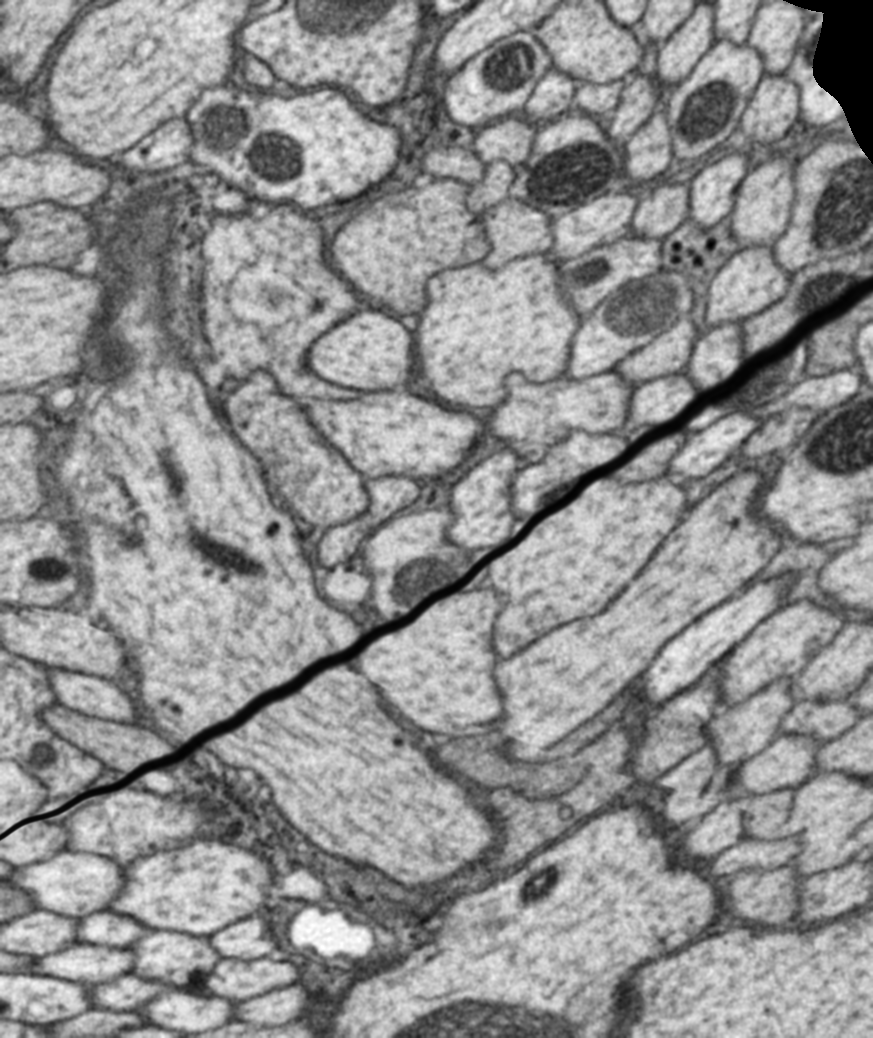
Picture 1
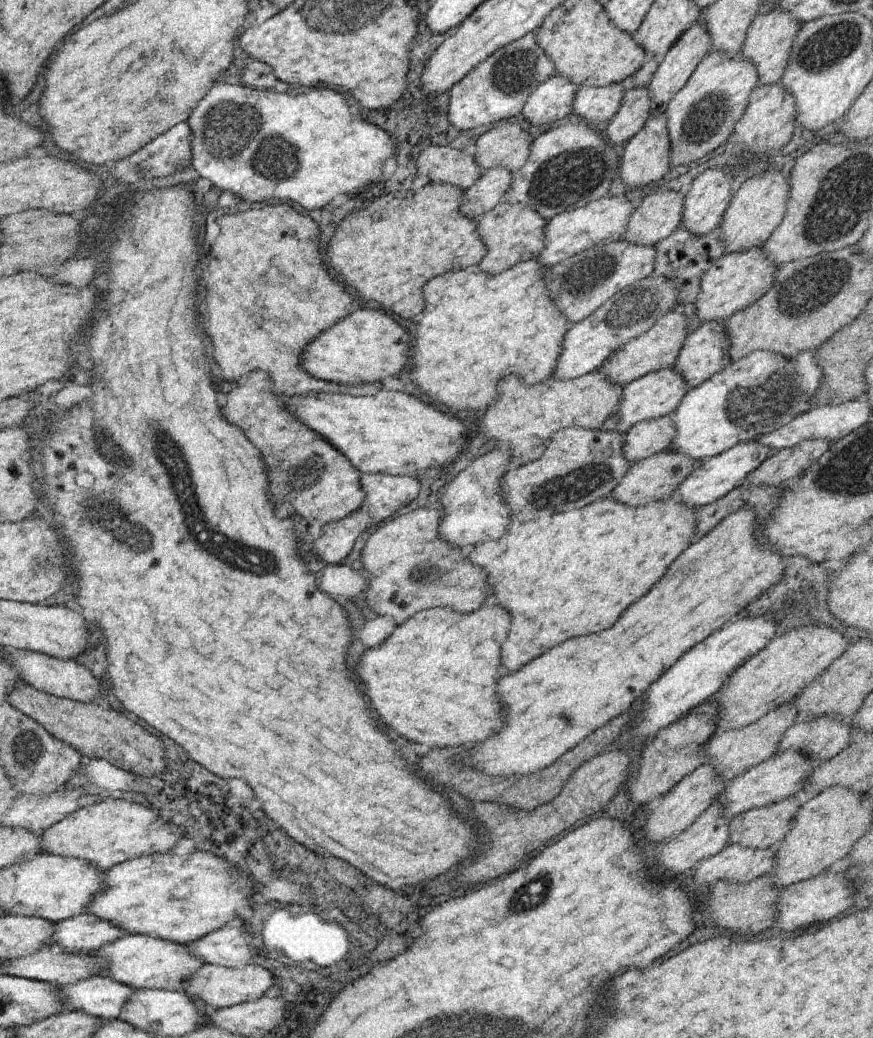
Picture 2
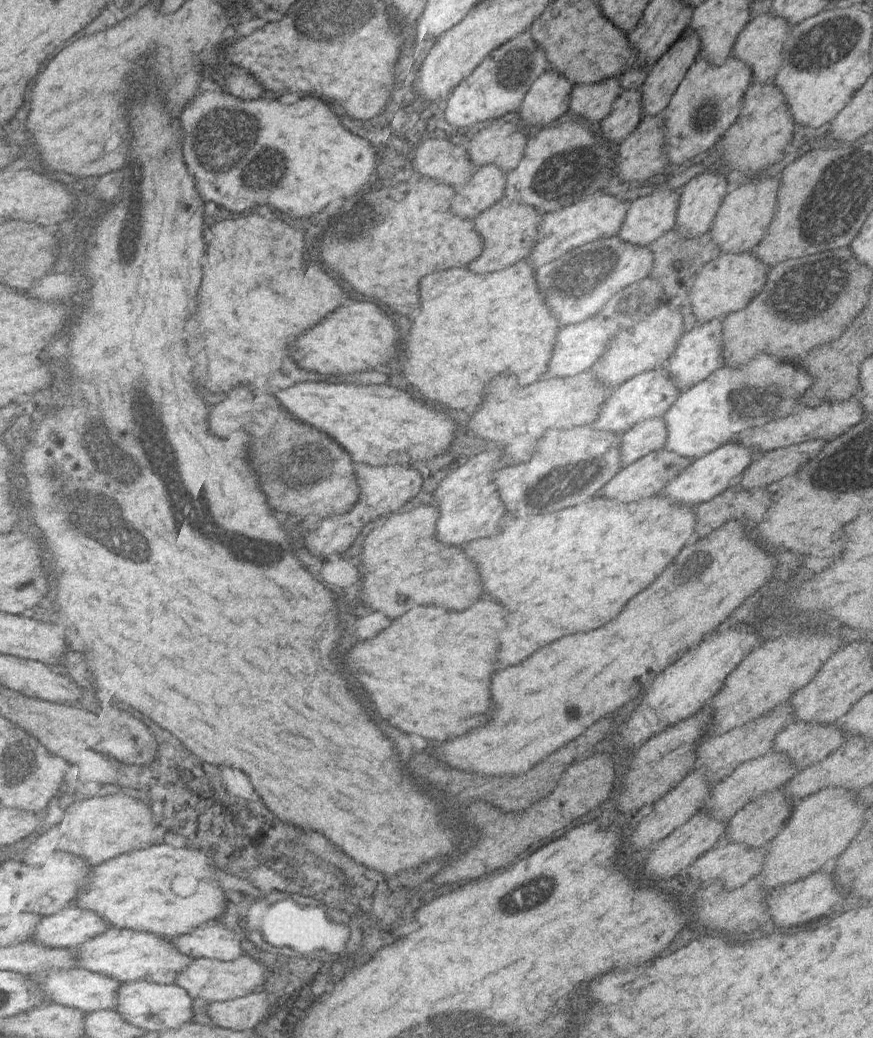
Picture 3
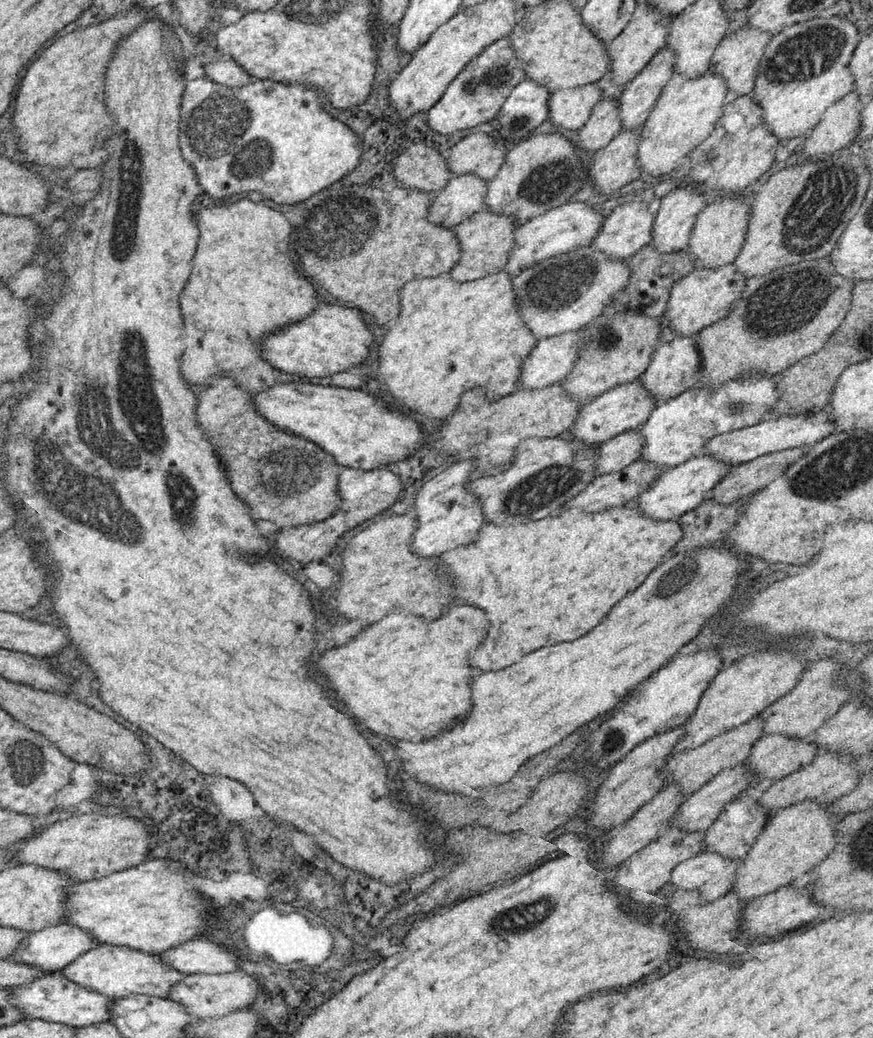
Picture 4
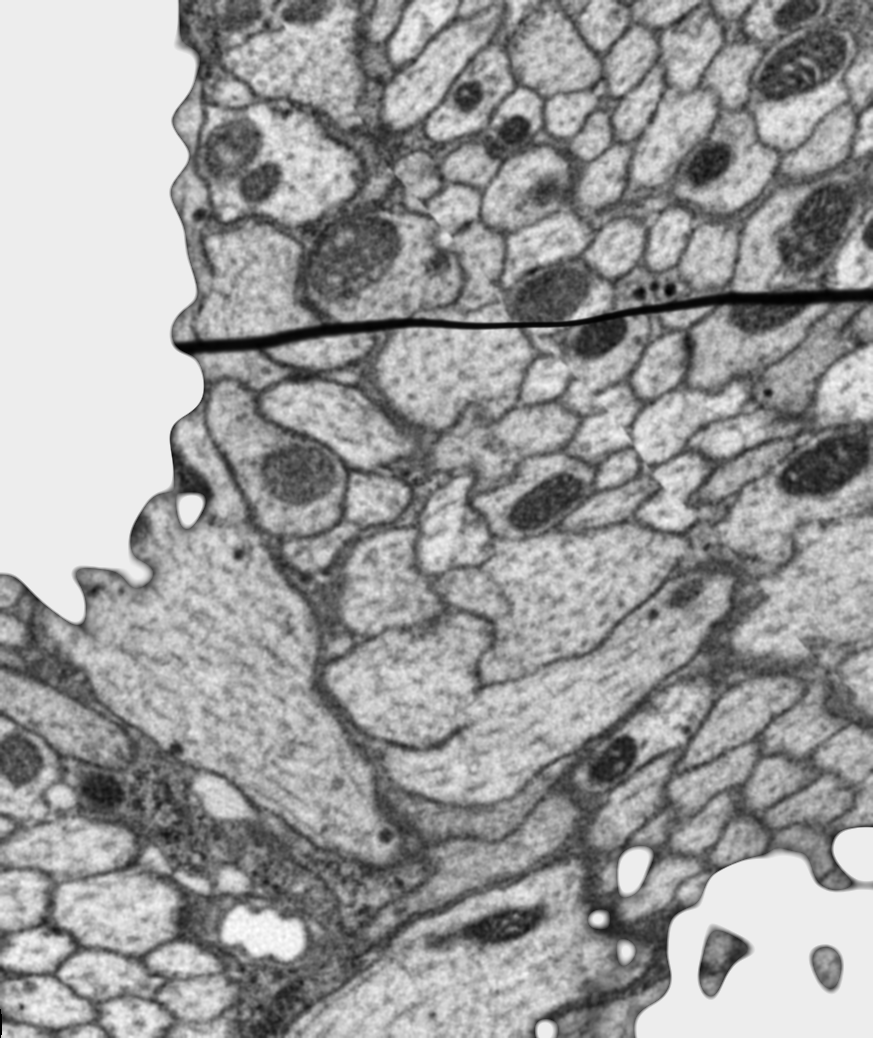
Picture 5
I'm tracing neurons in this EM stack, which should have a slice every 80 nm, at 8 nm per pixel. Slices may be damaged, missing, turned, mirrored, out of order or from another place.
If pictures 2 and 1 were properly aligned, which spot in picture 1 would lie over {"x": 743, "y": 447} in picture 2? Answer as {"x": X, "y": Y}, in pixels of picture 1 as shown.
{"x": 722, "y": 425}

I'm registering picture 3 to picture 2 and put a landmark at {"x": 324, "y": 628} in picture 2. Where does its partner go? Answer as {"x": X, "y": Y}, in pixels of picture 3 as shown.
{"x": 328, "y": 620}

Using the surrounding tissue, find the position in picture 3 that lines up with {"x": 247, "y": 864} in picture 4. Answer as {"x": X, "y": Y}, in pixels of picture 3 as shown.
{"x": 242, "y": 851}

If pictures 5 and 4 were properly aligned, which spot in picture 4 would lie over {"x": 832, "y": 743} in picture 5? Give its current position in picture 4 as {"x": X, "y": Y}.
{"x": 817, "y": 732}

